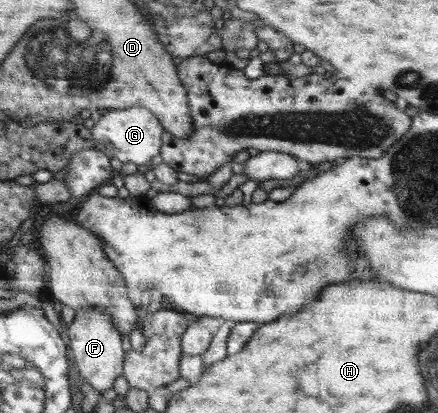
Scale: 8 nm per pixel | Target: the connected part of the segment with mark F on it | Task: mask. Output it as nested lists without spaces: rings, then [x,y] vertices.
[[[79,309],[75,320],[68,326],[72,355],[80,379],[90,384],[100,395],[104,394],[106,390],[113,388],[116,380],[122,376],[125,352],[121,348],[118,328],[115,328],[109,316],[105,316],[103,312],[95,312],[95,309]]]

